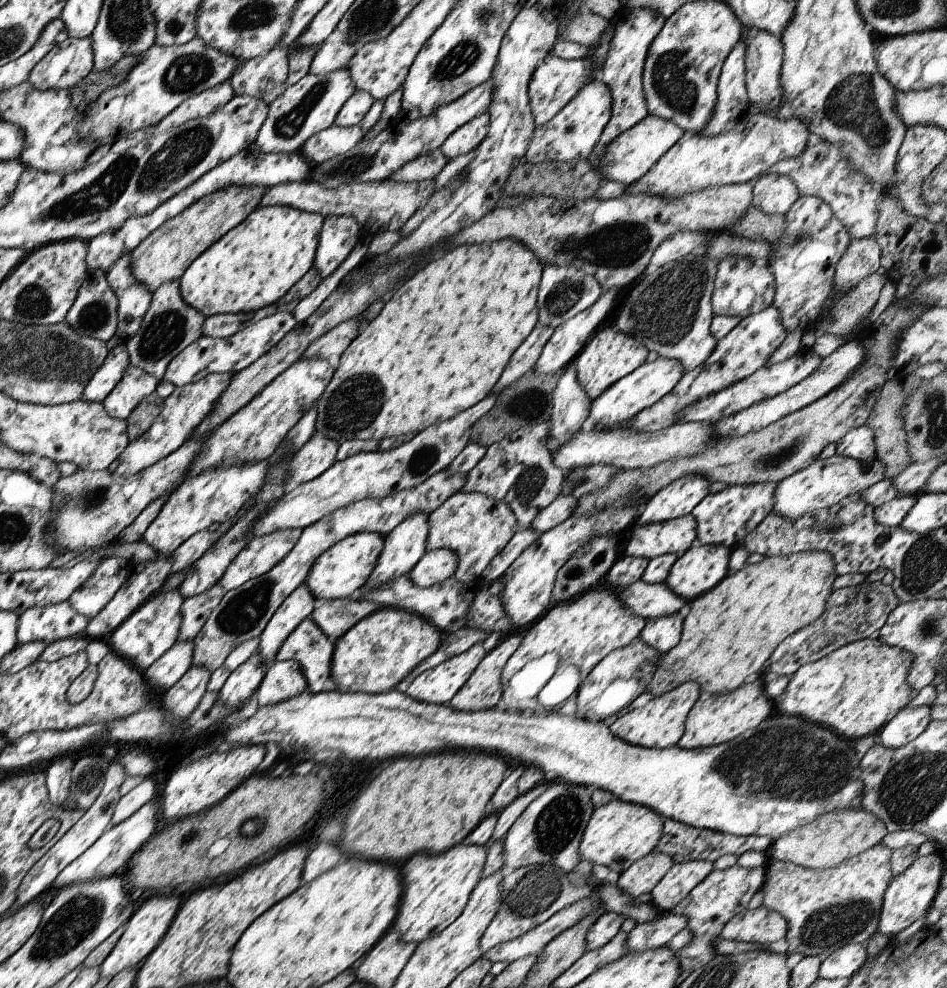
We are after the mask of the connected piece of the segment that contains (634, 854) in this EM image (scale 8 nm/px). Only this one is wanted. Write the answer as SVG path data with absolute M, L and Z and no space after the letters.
M614 798L593 810L579 847L581 860L608 867L612 876L622 874L634 862L655 851L662 839L664 824L665 819L650 808Z

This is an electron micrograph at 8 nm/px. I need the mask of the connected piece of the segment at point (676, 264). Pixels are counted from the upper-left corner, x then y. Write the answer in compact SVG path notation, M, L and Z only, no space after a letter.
M690 252L684 259L668 262L664 266L650 269L637 282L631 285L630 296L618 316L618 322L612 322L619 332L634 338L648 351L658 353L659 357L677 359L686 371L695 370L712 354L718 341L712 336L710 326L715 318L713 314L712 296L715 288L715 277L719 264L712 262L706 252Z

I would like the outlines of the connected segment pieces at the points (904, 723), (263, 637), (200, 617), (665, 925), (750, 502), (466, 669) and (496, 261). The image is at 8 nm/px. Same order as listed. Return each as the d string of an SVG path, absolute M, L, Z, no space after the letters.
M908 705L876 734L878 741L890 749L904 747L920 736L930 725L931 713L930 706L911 708Z
M304 582L274 612L266 629L260 634L260 642L258 642L257 652L262 656L264 666L270 667L276 661L276 654L280 652L284 640L287 640L288 636L310 617L315 610L315 599Z
M216 584L208 592L198 596L189 597L182 602L180 614L182 614L182 624L180 624L180 640L194 640L209 620L210 614L220 605L226 592L222 590L220 584Z
M662 913L654 922L638 924L628 934L626 944L629 952L644 952L666 947L681 930L687 928L688 918L682 914Z
M778 483L732 485L718 494L708 494L692 510L697 523L697 544L723 545L730 550L744 545L743 539L752 531L774 507L774 490Z
M483 642L474 644L463 654L454 656L416 676L405 693L420 703L443 705L451 702L486 654Z
M514 238L454 247L406 278L382 311L335 360L335 372L316 408L316 433L339 446L348 440L382 440L422 432L487 398L510 358L536 328L543 265Z

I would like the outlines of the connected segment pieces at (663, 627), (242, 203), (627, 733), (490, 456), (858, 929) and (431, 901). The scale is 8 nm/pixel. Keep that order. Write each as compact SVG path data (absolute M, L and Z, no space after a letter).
M686 602L685 606L674 615L658 619L648 619L646 627L639 638L651 648L658 650L661 655L673 650L683 636L683 623L690 613L691 606Z
M231 185L216 190L188 206L178 216L164 222L154 230L134 251L130 252L130 265L136 281L143 283L150 294L163 284L180 280L188 266L210 249L222 236L239 226L260 207L268 188L259 185Z
M686 682L671 692L654 697L646 706L636 708L636 710L620 716L610 726L610 733L630 745L642 746L648 749L664 749L675 746L684 735L685 723L690 710L702 695L700 686L696 682Z
M550 420L520 427L501 442L492 444L484 458L466 474L466 484L462 486L462 490L480 492L504 502L516 516L519 528L529 528L538 512L559 498L567 476L566 471L556 468L550 458L550 449L546 446L549 426Z
M879 843L832 869L808 869L789 861L769 861L761 888L764 893L763 906L778 912L788 924L785 938L789 946L786 954L800 952L804 957L830 955L851 943L866 945L877 932L884 892L894 878L891 872L892 854L893 850Z
M459 843L450 850L441 854L427 854L425 851L416 853L402 868L402 886L404 894L401 898L399 912L393 929L398 932L403 942L417 944L438 935L442 930L451 926L462 914L467 906L470 894L482 879L483 869L487 860L488 848L473 843Z

